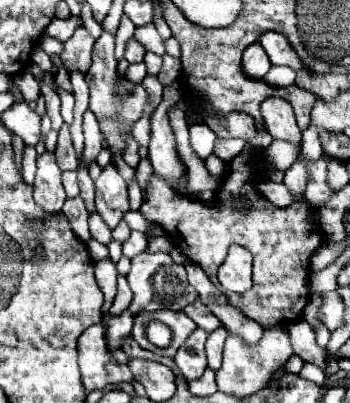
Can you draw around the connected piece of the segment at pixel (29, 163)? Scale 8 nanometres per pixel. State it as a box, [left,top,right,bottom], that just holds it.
[22,147,36,185]

